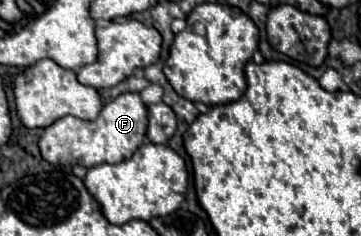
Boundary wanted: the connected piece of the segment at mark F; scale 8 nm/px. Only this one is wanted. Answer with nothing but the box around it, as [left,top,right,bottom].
[38,93,148,167]

